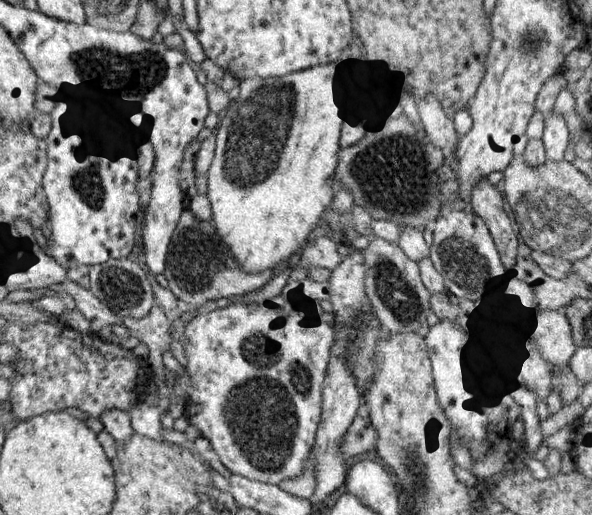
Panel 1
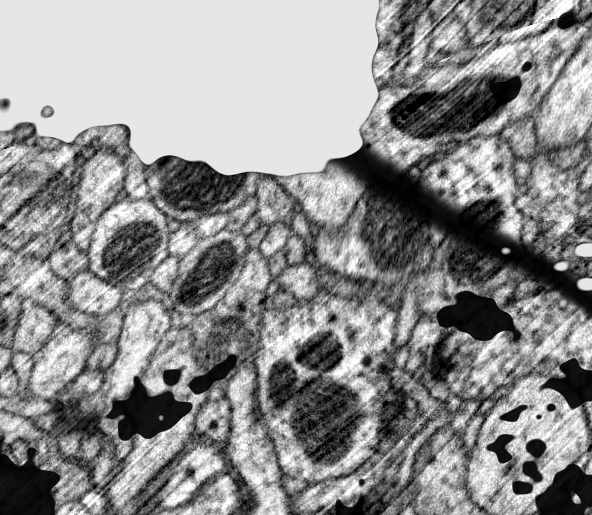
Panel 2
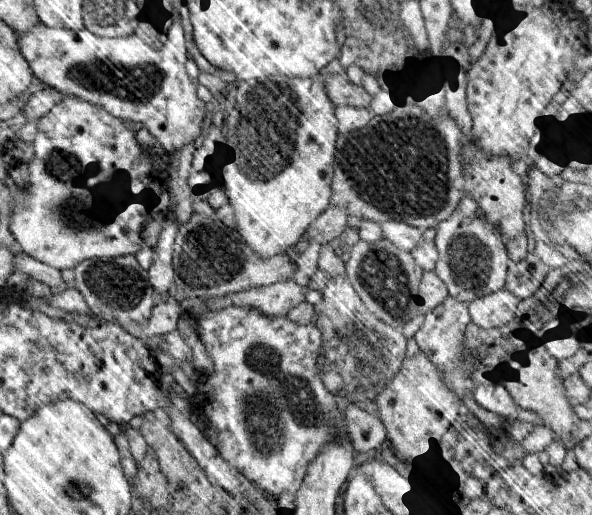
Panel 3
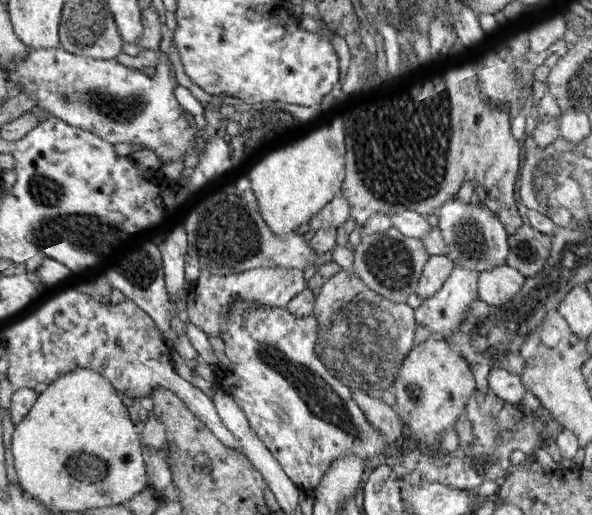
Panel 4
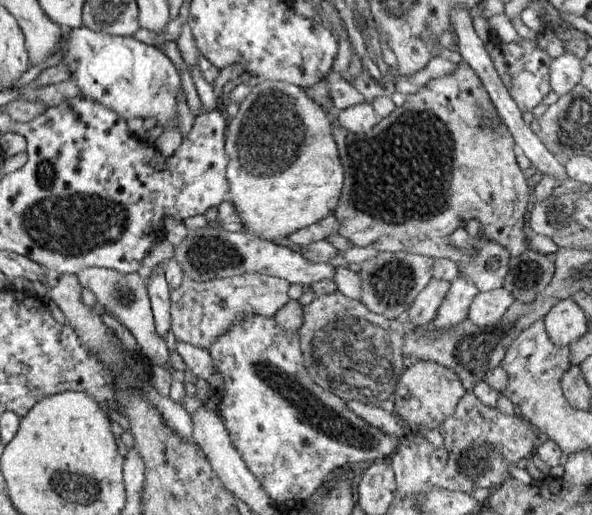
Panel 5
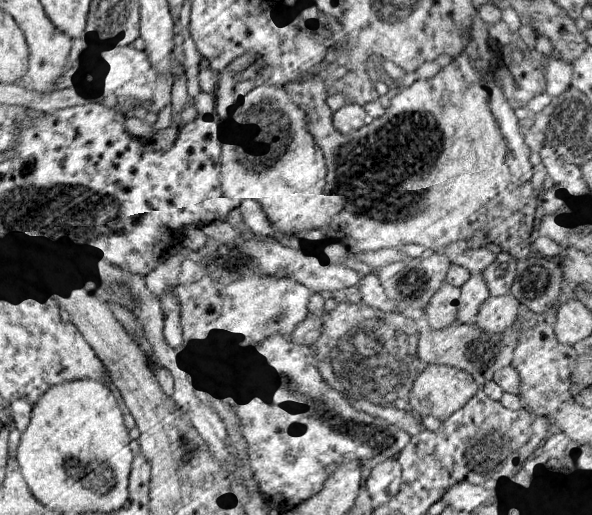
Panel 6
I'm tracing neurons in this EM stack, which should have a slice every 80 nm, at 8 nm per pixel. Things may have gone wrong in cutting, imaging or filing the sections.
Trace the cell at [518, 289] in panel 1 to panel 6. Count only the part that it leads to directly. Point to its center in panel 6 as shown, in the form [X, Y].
[498, 315]

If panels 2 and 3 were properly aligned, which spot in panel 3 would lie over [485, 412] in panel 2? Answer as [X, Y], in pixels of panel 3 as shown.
[109, 431]

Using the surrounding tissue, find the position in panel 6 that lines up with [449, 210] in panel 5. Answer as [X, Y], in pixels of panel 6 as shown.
[456, 211]

